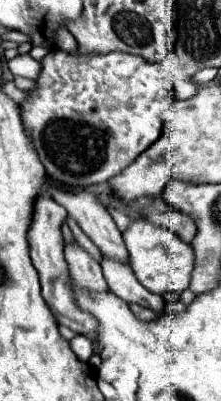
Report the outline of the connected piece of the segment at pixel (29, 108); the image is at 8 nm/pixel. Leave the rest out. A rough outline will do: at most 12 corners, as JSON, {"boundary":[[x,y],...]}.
{"boundary":[[53,50],[19,114],[47,176],[107,182],[175,122],[159,64]]}

